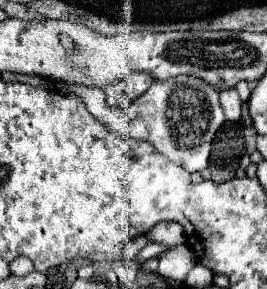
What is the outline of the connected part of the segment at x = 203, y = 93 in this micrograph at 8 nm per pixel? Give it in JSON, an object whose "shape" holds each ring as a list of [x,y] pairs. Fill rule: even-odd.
{"shape":[[[175,77],[165,83],[155,81],[139,99],[135,99],[127,109],[111,109],[105,103],[101,89],[85,85],[63,85],[59,87],[63,95],[73,95],[83,101],[87,111],[103,121],[111,131],[129,135],[141,141],[151,141],[151,145],[167,159],[179,163],[185,171],[203,171],[209,165],[211,141],[217,129],[223,125],[225,115],[219,105],[219,91],[195,77]]]}

